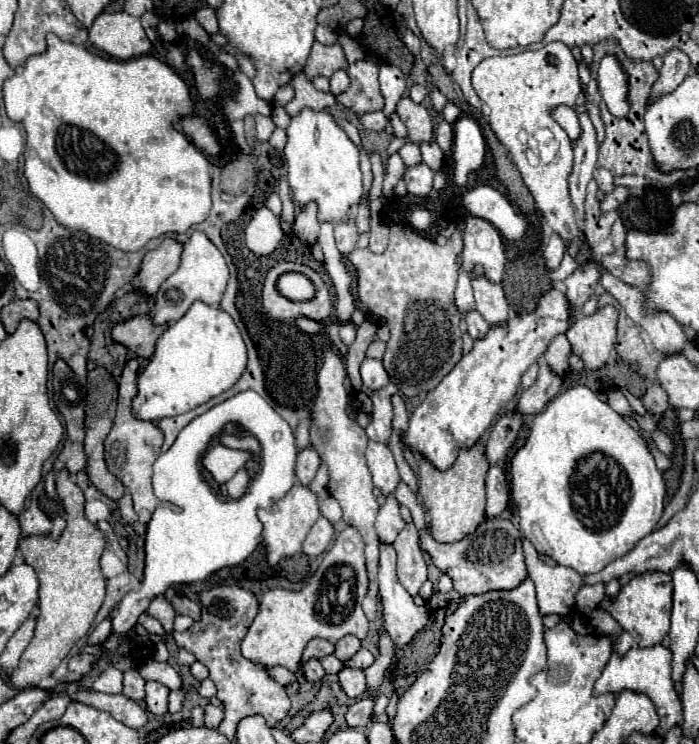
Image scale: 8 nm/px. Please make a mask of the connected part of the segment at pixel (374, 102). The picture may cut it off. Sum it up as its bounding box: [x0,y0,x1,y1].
[335,60,385,116]

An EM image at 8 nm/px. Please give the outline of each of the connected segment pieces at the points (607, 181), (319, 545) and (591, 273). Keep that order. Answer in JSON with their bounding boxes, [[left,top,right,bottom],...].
[[595,170,615,194],[303,516,333,556],[565,264,599,308]]

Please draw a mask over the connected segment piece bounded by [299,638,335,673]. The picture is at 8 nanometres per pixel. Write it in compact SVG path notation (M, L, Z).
M317 638L317 640L311 640L311 642L307 644L303 656L301 656L301 662L299 662L300 672L303 673L303 664L305 664L307 660L311 660L311 658L321 660L321 658L333 654L333 652L335 652L335 646L333 646L331 642L327 642L327 640L319 640L319 638Z

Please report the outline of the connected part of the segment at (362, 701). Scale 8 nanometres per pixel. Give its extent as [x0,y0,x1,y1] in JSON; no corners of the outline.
[345,698,375,728]

